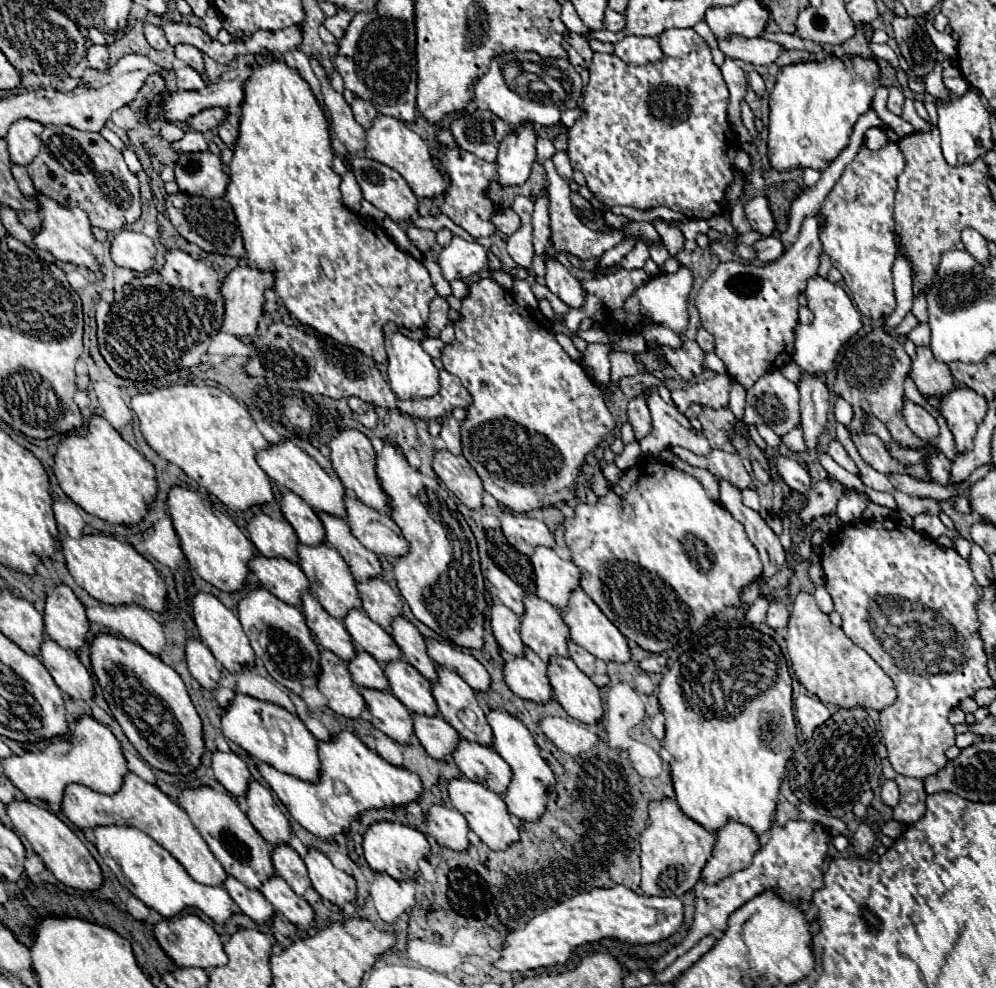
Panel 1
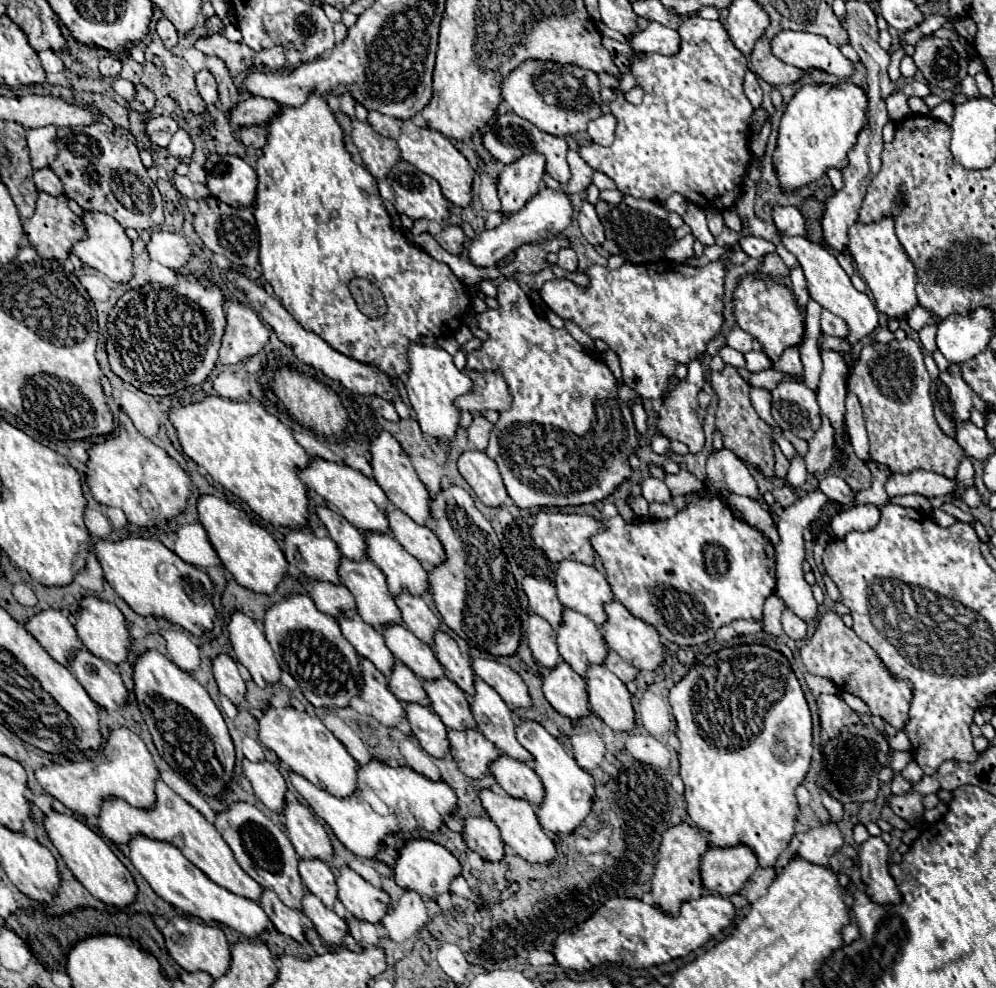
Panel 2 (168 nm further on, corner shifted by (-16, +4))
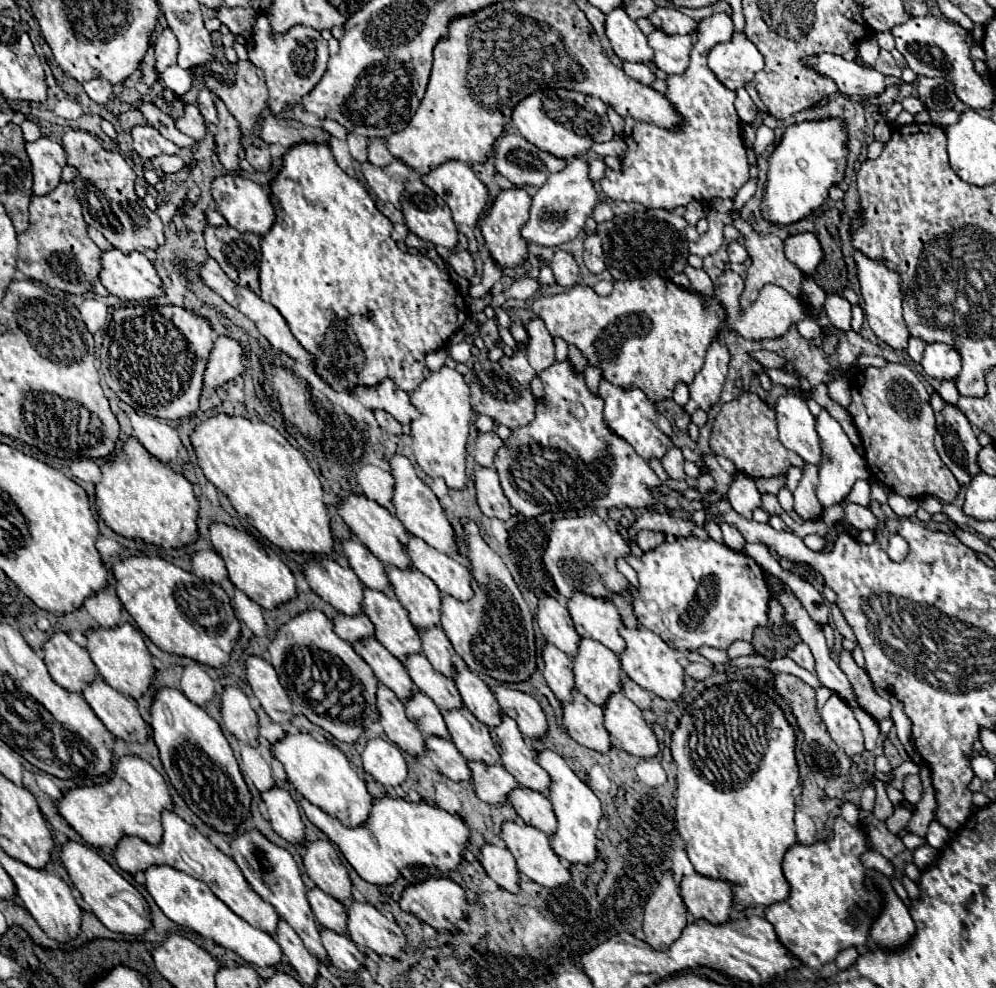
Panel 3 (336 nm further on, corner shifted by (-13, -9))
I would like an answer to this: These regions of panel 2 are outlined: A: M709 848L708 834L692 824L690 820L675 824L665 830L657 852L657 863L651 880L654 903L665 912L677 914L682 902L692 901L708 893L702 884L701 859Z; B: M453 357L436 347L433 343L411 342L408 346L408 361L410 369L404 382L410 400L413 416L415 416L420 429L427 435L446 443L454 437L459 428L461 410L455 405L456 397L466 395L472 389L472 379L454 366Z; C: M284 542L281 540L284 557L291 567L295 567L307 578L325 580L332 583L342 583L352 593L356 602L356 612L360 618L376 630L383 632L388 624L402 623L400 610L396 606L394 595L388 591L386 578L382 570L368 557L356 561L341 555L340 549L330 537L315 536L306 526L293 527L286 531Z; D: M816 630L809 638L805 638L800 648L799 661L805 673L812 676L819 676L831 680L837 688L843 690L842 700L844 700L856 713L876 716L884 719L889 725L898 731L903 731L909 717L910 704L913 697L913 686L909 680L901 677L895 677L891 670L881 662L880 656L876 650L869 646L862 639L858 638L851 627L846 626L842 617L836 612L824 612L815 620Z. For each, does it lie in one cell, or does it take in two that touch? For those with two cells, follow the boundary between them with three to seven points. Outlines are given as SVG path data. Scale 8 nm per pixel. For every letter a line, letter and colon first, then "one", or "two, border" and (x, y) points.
A: one
B: one
C: two, border (342, 556), (336, 566), (336, 572), (341, 582)
D: two, border (843, 692), (847, 691), (855, 695), (872, 714)

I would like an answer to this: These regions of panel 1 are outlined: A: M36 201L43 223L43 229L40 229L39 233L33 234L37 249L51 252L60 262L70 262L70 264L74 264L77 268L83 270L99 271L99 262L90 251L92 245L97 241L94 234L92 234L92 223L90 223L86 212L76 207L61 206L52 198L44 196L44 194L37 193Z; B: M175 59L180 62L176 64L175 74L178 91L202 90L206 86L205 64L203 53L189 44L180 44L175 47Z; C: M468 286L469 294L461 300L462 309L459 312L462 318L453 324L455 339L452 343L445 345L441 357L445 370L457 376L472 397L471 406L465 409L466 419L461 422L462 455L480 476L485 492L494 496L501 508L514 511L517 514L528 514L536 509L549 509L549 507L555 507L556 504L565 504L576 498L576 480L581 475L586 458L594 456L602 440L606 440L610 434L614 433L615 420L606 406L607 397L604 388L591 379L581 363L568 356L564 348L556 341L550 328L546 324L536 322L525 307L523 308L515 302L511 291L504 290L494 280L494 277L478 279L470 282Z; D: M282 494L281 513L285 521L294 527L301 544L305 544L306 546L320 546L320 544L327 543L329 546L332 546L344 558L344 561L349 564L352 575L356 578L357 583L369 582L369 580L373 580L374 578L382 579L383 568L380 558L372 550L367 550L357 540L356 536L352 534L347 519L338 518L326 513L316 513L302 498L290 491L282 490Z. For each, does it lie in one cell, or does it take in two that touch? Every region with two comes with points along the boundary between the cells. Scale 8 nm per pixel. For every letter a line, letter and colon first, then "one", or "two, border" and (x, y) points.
A: one
B: two, border (179, 63), (189, 65), (205, 80)
C: one
D: two, border (319, 513), (318, 517), (325, 531), (325, 542)

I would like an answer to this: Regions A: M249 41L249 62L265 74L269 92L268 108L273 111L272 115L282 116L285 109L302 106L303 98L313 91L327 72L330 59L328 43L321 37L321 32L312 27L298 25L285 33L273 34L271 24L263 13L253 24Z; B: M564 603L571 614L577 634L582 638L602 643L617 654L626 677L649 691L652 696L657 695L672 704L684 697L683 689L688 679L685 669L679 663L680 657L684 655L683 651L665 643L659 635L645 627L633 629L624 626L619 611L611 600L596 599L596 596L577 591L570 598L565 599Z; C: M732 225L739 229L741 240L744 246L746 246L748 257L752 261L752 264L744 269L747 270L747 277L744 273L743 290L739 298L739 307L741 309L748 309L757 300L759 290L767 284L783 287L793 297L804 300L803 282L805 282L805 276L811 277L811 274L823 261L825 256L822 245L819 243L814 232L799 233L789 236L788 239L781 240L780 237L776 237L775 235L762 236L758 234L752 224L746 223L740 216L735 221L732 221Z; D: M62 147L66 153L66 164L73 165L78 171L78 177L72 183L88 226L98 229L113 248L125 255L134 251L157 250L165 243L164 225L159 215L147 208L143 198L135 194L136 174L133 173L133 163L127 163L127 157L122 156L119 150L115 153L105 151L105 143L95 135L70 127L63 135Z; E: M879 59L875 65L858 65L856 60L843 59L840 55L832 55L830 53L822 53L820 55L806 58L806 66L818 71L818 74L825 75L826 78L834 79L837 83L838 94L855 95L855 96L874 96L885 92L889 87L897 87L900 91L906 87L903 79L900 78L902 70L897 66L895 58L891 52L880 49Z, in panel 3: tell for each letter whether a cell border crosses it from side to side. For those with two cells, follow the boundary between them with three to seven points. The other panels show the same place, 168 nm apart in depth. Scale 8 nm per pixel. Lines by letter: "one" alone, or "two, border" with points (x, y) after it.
A: one
B: two, border (623, 626), (619, 629), (619, 634), (625, 643), (625, 648), (618, 656)
C: two, border (784, 240), (783, 249), (785, 256), (806, 275)
D: one
E: two, border (871, 67), (885, 73), (899, 77)

